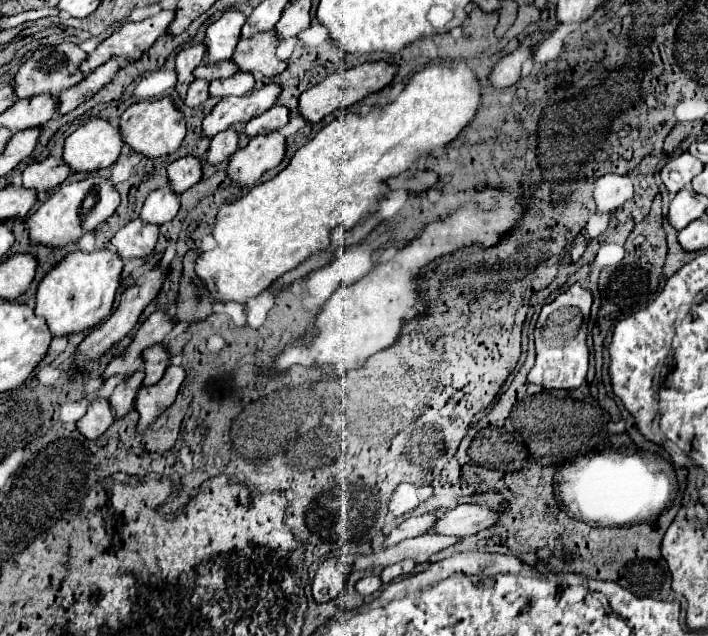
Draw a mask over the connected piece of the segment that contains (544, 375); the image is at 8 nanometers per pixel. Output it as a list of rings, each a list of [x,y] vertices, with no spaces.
[[[574,283],[568,291],[544,305],[536,323],[536,365],[528,373],[528,381],[546,389],[578,389],[588,373],[588,321],[592,307],[592,291]]]

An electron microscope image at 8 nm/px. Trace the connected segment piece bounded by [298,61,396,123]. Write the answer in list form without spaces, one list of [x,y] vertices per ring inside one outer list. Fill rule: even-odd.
[[[376,61],[376,63],[362,63],[358,67],[352,67],[348,71],[342,71],[342,73],[332,73],[328,75],[322,83],[314,85],[310,91],[304,91],[298,99],[298,111],[300,115],[304,117],[306,123],[318,123],[322,121],[328,113],[336,111],[336,109],[342,109],[342,107],[350,107],[352,103],[364,99],[366,95],[374,93],[374,91],[380,91],[382,87],[386,87],[396,75],[396,67],[394,65],[388,65],[384,61]]]

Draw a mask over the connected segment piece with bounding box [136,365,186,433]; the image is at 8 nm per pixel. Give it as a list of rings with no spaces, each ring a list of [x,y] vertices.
[[[170,365],[170,369],[166,371],[160,383],[142,387],[138,391],[138,397],[136,397],[136,411],[140,413],[140,421],[136,429],[138,433],[144,433],[152,425],[152,421],[174,403],[184,377],[186,377],[186,371],[182,367]]]

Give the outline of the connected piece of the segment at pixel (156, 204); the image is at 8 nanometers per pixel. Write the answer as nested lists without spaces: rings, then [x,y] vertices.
[[[164,185],[156,191],[152,191],[140,211],[140,219],[148,221],[152,225],[164,225],[176,217],[180,209],[178,195],[170,189],[170,185]]]

